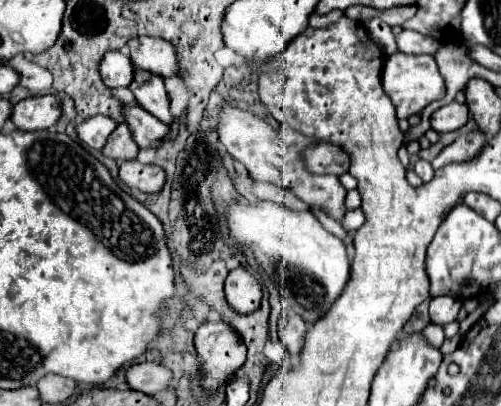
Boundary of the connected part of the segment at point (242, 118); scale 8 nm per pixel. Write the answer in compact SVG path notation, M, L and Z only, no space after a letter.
M224 102L218 116L218 140L226 146L228 154L240 160L254 180L272 182L276 186L292 190L300 200L308 206L320 206L328 216L334 220L342 220L344 216L344 196L346 190L338 182L338 176L312 176L304 168L302 150L316 142L312 136L304 136L296 130L276 130L262 118L254 116L252 112L236 108L232 102Z

